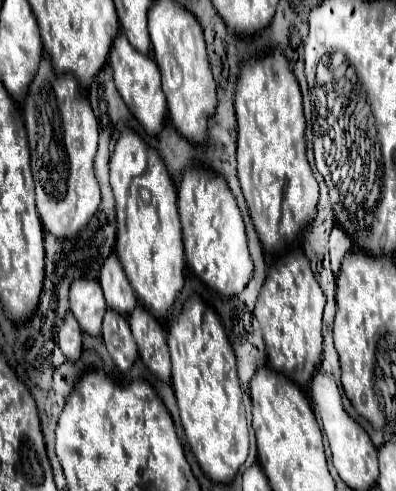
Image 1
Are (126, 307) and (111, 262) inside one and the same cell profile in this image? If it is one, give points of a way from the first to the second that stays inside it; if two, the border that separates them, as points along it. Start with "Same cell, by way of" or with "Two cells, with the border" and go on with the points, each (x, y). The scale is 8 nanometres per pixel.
Same cell, by way of (122, 303), (116, 283)

